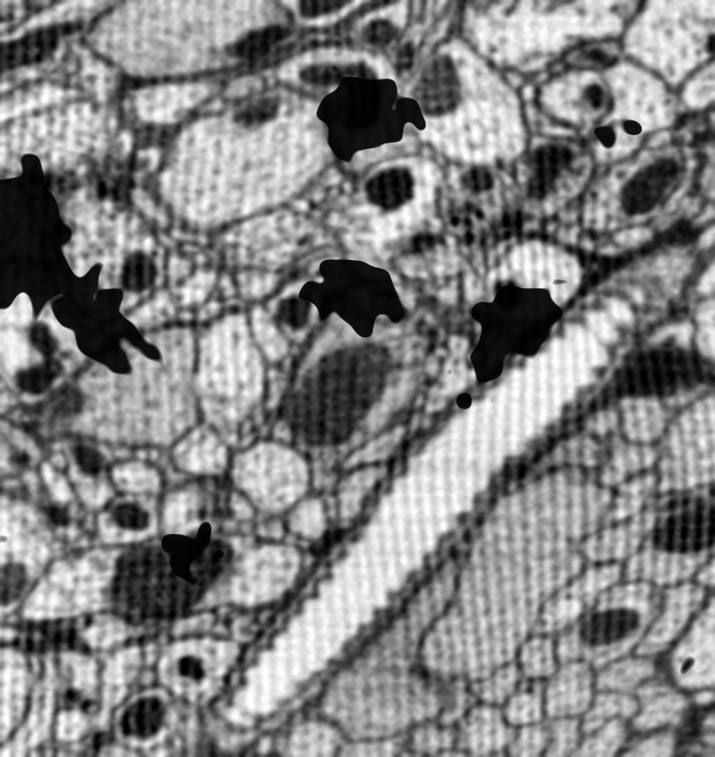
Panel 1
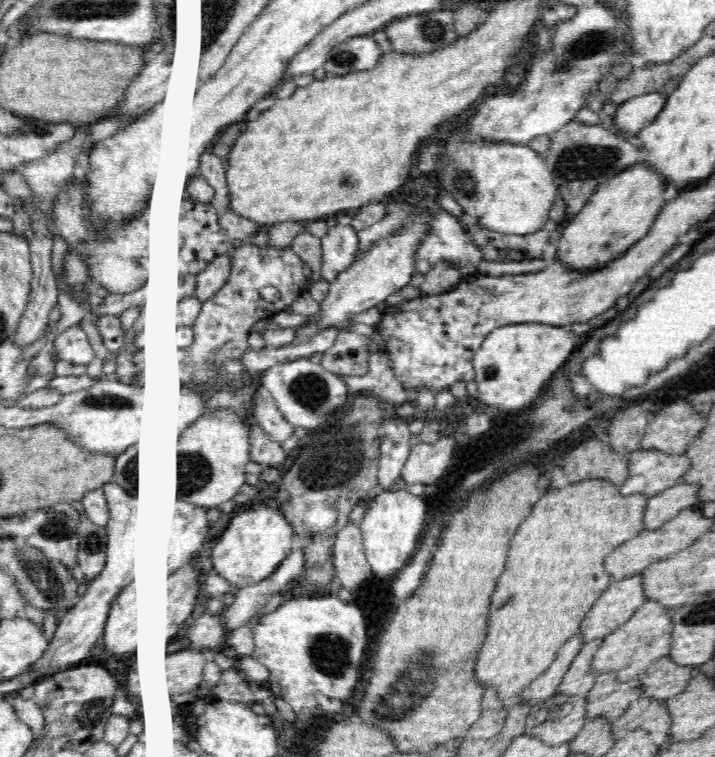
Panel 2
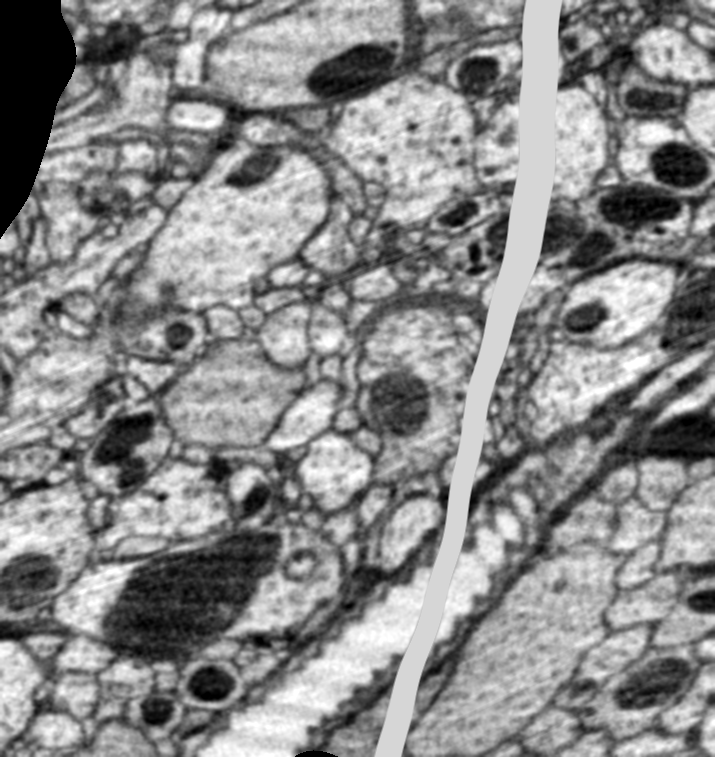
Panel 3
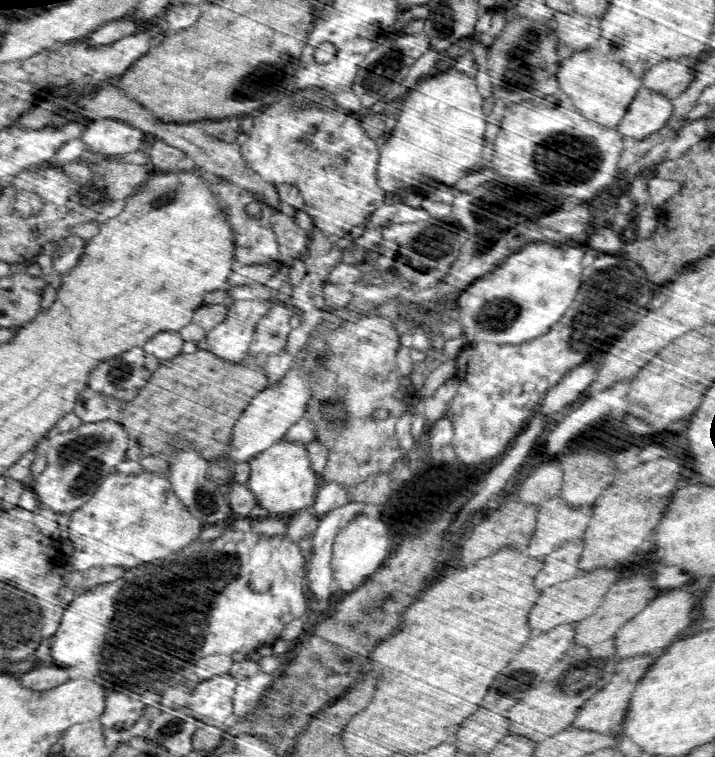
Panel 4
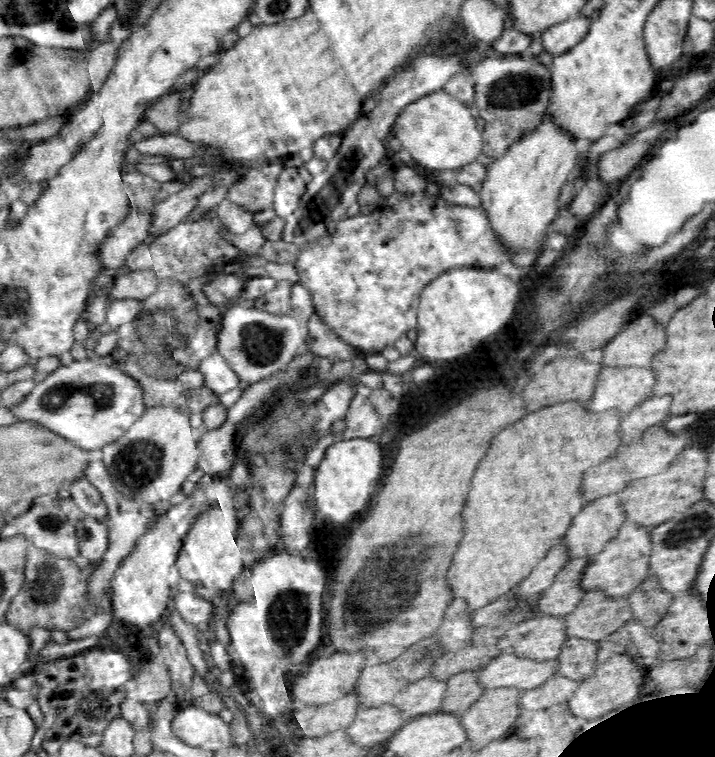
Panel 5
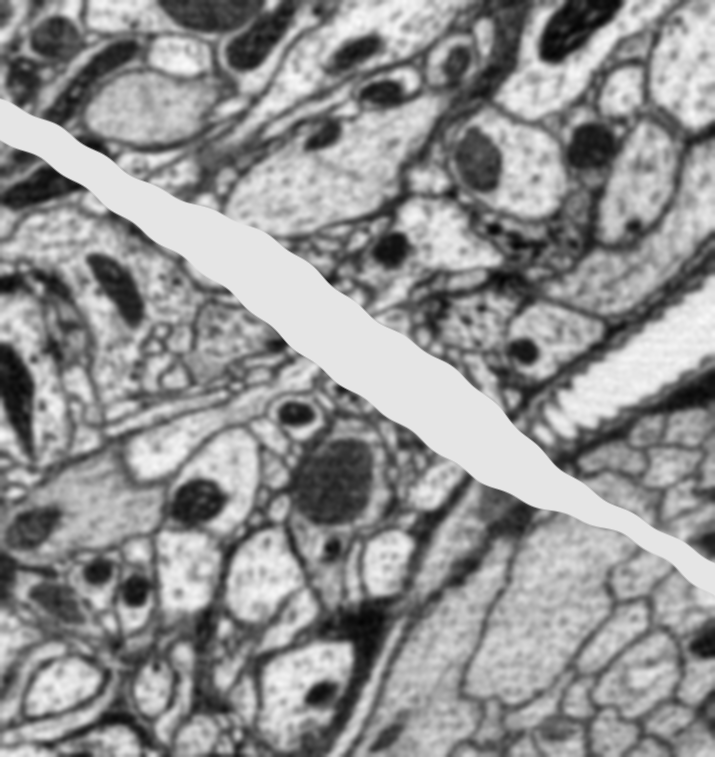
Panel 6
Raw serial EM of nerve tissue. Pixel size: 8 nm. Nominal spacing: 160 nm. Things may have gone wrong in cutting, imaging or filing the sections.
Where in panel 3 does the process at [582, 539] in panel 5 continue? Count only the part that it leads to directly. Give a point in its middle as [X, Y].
[613, 657]

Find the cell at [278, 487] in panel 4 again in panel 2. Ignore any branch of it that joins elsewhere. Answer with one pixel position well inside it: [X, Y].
[259, 538]

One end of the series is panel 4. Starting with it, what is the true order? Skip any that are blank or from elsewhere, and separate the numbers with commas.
4, 3, 1, 6, 2, 5

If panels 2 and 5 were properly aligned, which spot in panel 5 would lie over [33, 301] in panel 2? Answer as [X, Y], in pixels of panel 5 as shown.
[7, 289]

